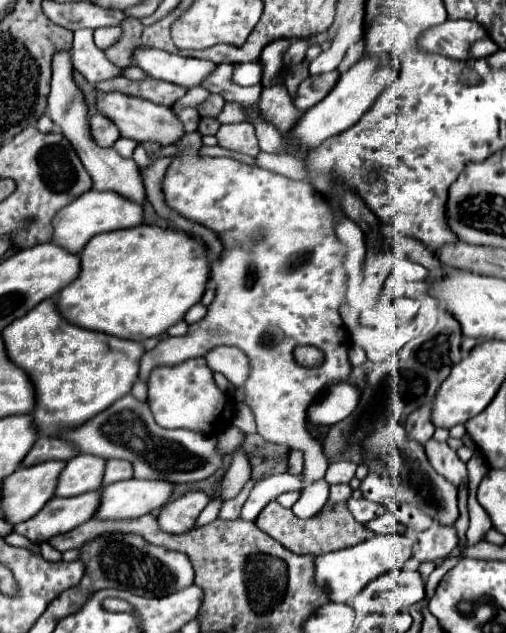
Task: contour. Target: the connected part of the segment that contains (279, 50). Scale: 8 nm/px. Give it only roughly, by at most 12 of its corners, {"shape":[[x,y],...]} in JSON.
{"shape":[[289,39],[262,51],[263,87],[283,83],[281,55]]}

